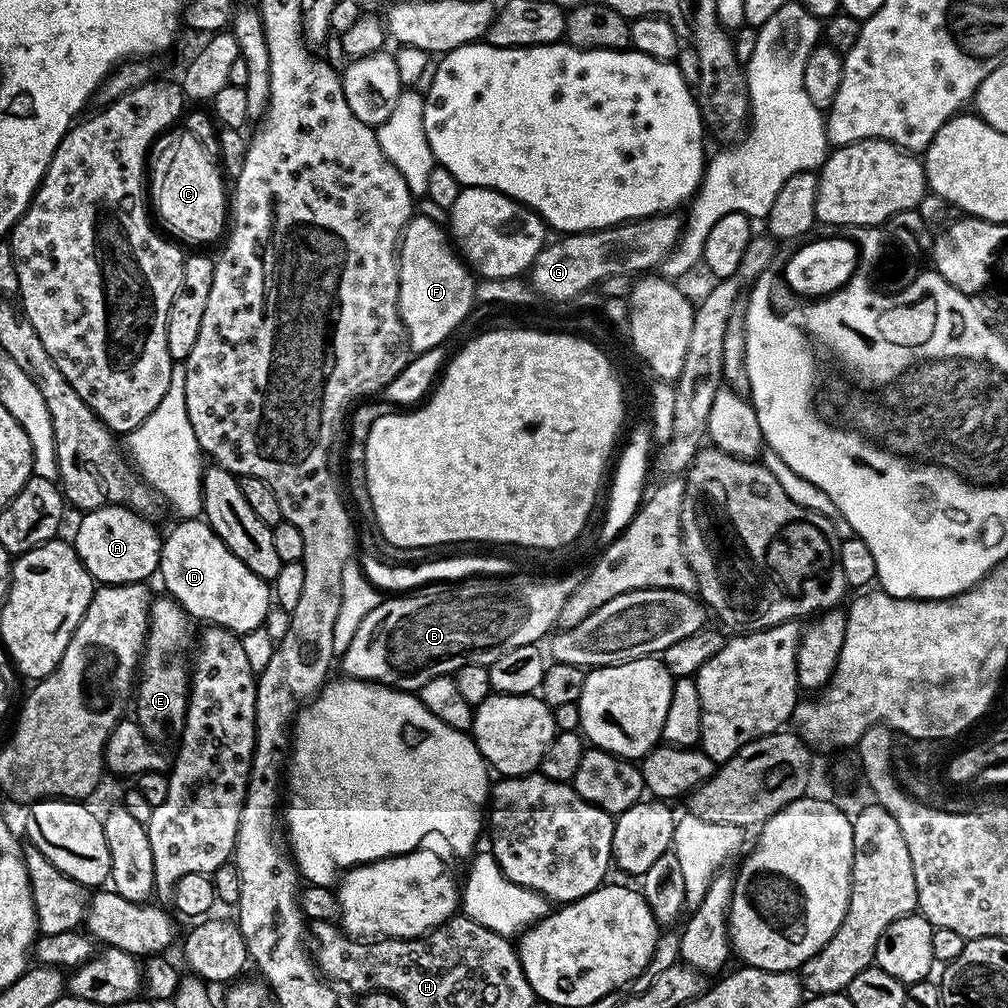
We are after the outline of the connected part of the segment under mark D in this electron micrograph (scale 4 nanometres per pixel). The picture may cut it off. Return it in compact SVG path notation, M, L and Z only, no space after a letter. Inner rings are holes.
M184 518L176 523L178 524L171 530L170 534L168 535L167 533L165 535L160 548L160 567L158 569L158 576L159 579L162 578L162 582L165 586L163 589L172 596L173 599L179 601L180 605L184 608L184 611L197 621L199 621L198 619L204 620L203 623L219 628L225 628L239 636L246 635L256 628L263 627L263 624L266 622L264 620L268 614L268 610L270 606L272 607L272 595L269 583L265 580L260 580L256 574L248 570L246 566L243 566L241 560L236 559L233 552L225 546L225 543L222 542L216 534L214 534L212 528L209 527L206 520L202 518Z

